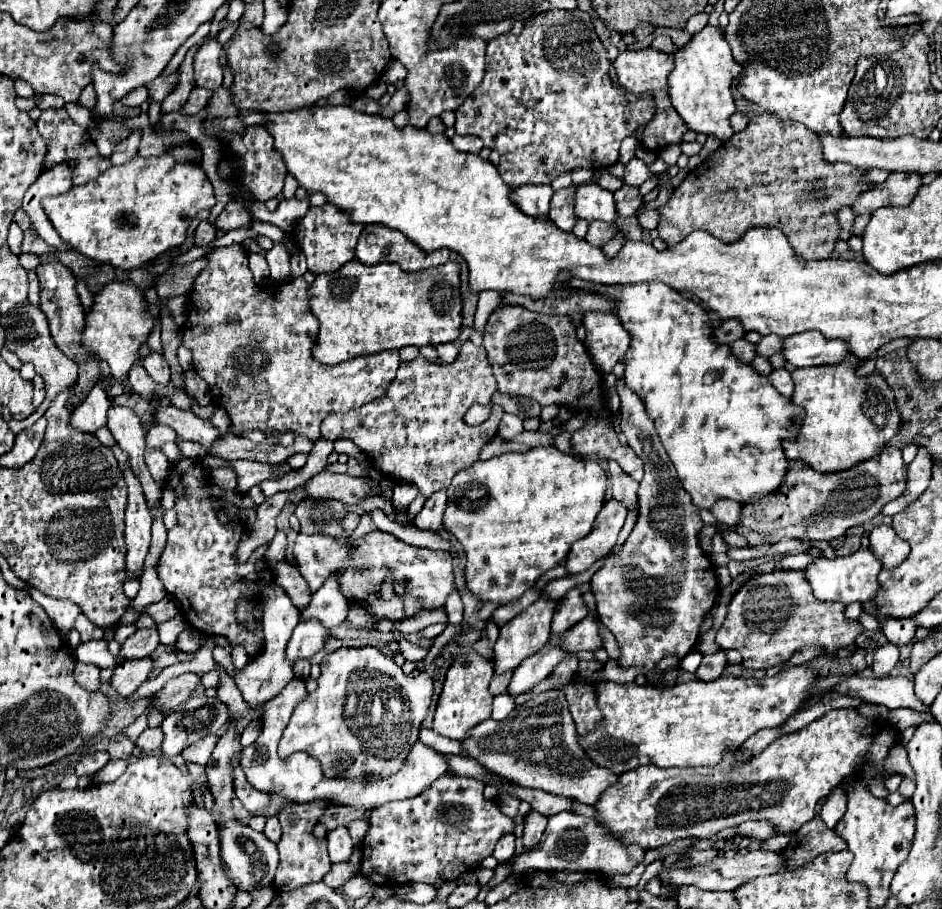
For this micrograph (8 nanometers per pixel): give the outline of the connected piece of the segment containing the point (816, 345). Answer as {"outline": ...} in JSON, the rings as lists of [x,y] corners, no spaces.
{"outline":[[[811,330],[783,338],[781,356],[797,368],[807,368],[837,364],[849,356],[849,350],[843,340],[827,340],[817,330]]]}

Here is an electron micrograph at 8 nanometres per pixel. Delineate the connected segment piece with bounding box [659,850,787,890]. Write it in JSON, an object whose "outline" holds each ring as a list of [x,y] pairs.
{"outline":[[[757,850],[757,852],[747,852],[747,854],[739,854],[739,856],[717,856],[711,862],[705,862],[705,866],[701,864],[699,870],[663,870],[659,874],[661,882],[667,884],[675,884],[675,886],[699,886],[701,890],[735,890],[739,884],[743,884],[749,878],[755,876],[767,876],[767,874],[777,874],[787,870],[787,860],[783,858],[781,852],[769,852],[769,850]]]}

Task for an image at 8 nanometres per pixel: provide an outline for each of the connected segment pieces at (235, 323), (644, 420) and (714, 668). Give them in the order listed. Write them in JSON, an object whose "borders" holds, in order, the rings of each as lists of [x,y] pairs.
{"borders":[[[[239,244],[215,248],[208,266],[195,280],[189,296],[189,318],[183,326],[183,346],[191,350],[195,372],[209,384],[211,398],[227,410],[235,430],[259,428],[267,438],[281,430],[293,430],[309,440],[317,440],[319,424],[329,412],[349,412],[383,396],[387,382],[395,378],[401,362],[397,350],[351,358],[335,366],[323,366],[311,358],[319,322],[309,312],[307,288],[309,284],[301,276],[283,284],[259,286],[249,269],[248,255]]],[[[623,380],[617,382],[617,394],[621,398],[621,432],[627,436],[627,444],[643,460],[645,476],[639,486],[639,520],[625,544],[615,554],[607,556],[603,566],[591,576],[591,592],[597,600],[597,614],[601,622],[613,632],[619,644],[619,668],[645,668],[665,672],[669,668],[677,668],[683,656],[697,644],[703,614],[713,608],[717,598],[717,576],[711,560],[697,544],[697,532],[703,528],[699,508],[683,490],[675,466],[667,458],[659,436],[655,434],[655,426],[643,410],[643,402],[635,398],[635,392],[629,390]]],[[[719,650],[719,652],[711,654],[711,656],[703,656],[703,662],[701,662],[701,666],[697,668],[695,676],[697,676],[699,680],[705,680],[705,682],[709,682],[709,680],[715,680],[715,678],[719,678],[725,666],[727,666],[725,650]]]]}

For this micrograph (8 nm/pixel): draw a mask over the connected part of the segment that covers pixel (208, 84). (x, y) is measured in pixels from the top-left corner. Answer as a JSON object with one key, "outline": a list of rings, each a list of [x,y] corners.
{"outline":[[[209,40],[205,42],[193,60],[195,66],[195,84],[203,88],[219,88],[223,84],[223,68],[219,64],[221,56],[221,42]]]}

